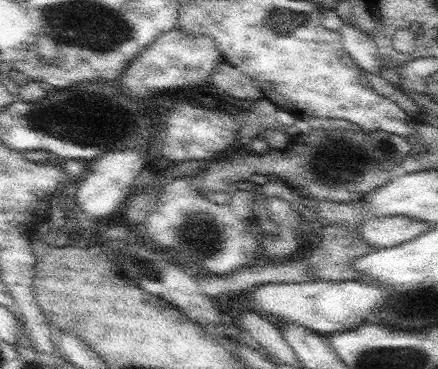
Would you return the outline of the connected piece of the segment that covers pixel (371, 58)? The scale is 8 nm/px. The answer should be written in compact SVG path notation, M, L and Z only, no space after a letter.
M344 25L340 29L344 48L362 70L380 74L384 65L380 62L380 53L373 36L354 25Z

